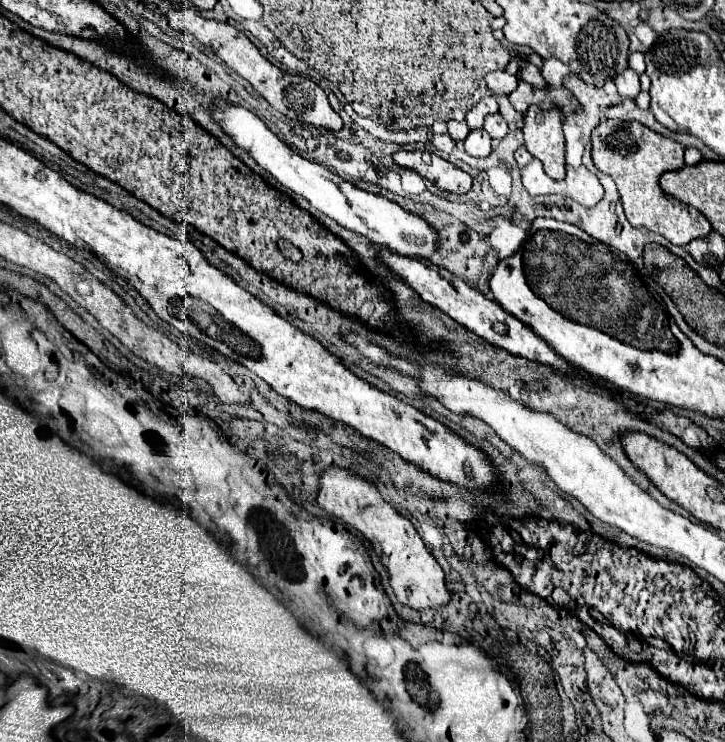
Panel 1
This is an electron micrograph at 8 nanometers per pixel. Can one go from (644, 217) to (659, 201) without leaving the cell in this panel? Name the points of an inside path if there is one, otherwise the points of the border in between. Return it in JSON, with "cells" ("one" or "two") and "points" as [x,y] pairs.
{"cells":"one","points":[[651,207]]}

